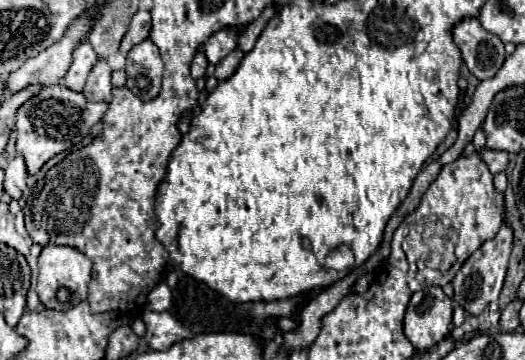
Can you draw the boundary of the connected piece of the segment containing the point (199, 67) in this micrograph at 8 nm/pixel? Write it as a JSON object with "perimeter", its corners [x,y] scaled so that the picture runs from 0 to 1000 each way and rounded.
{"perimeter":[[[377,142],[377,147],[370,153],[366,175],[362,175],[362,203],[366,203],[366,214],[370,214],[370,219],[381,219],[381,214],[389,214],[389,203],[392,203],[392,186],[396,186],[396,169],[392,169],[389,147],[385,147],[385,142]]]}

